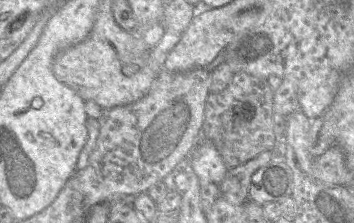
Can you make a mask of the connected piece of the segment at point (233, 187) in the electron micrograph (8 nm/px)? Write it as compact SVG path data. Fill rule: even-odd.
M266 150L253 159L228 169L223 181L218 184L220 196L234 204L243 204L248 198L252 175L262 166L268 164L274 156L274 150Z

